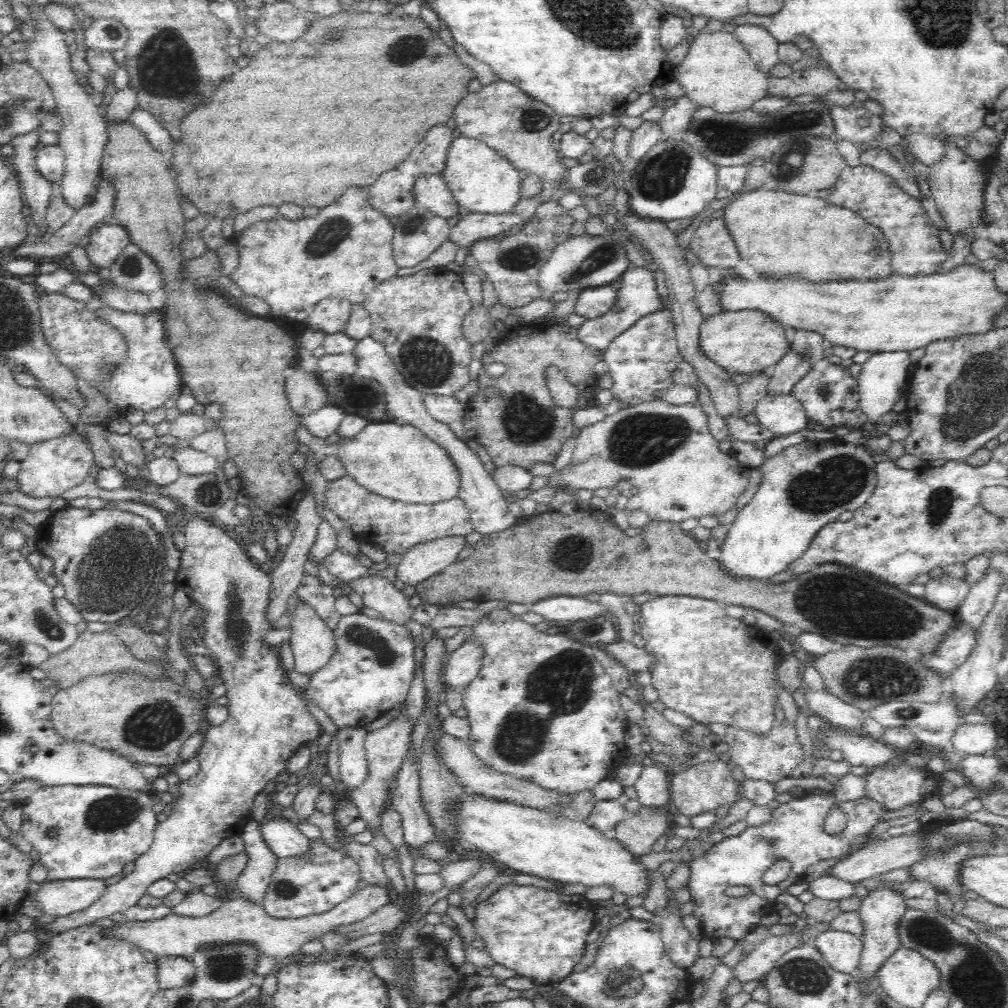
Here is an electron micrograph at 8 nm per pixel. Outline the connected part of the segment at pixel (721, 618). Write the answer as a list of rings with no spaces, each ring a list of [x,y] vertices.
[[[691,595],[653,596],[638,607],[639,634],[646,640],[642,649],[652,655],[651,684],[666,709],[671,708],[702,724],[719,724],[767,735],[776,720],[781,720],[779,692],[783,689],[777,679],[777,665],[783,653],[770,633],[740,619],[727,616],[718,602]]]

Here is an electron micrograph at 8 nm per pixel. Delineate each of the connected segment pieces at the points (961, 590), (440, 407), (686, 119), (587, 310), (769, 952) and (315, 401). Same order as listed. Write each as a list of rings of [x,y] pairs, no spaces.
[[[944,574],[931,578],[925,584],[922,600],[932,607],[946,612],[955,612],[969,594],[969,583]]]
[[[424,394],[422,398],[426,412],[432,419],[449,426],[458,439],[465,442],[468,440],[463,425],[467,405],[458,402],[454,396]]]
[[[688,97],[676,99],[676,103],[664,111],[659,120],[660,138],[664,141],[682,139],[692,124],[697,107]]]
[[[616,283],[594,288],[584,288],[584,290],[576,293],[573,312],[584,320],[602,316],[614,304],[616,290],[618,290]]]
[[[769,933],[756,949],[733,968],[733,976],[742,983],[761,980],[771,972],[784,954],[804,944],[801,934],[786,933],[776,936]]]
[[[299,366],[293,367],[293,373],[286,378],[285,391],[292,410],[304,417],[328,405],[316,372],[304,371]]]

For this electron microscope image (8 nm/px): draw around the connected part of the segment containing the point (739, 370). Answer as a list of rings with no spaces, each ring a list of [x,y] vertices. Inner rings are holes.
[[[752,309],[722,311],[711,316],[701,324],[699,339],[701,352],[729,375],[767,371],[791,350],[786,327],[769,314]]]

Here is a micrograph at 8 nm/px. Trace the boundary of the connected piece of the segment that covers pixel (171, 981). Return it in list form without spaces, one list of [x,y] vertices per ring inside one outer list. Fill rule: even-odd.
[[[158,957],[156,977],[159,989],[168,989],[191,983],[194,979],[194,968],[190,958]]]

